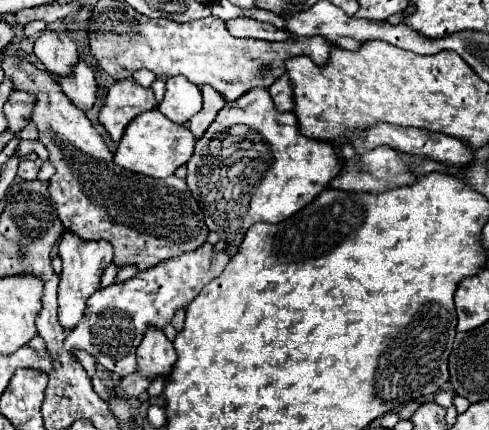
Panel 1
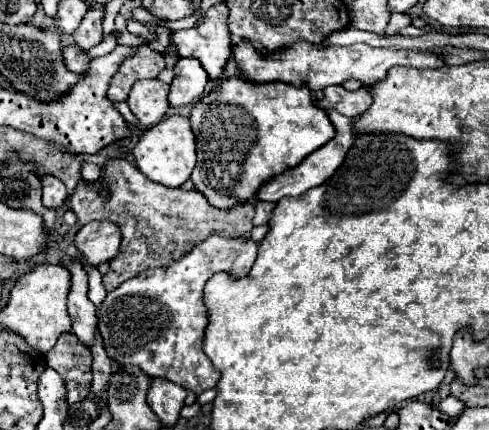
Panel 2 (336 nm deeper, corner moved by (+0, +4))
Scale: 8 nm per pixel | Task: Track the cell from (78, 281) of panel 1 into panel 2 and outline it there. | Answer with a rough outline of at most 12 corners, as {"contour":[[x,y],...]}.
{"contour":[[88,222],[76,232],[80,262],[96,268],[118,254],[120,230]]}

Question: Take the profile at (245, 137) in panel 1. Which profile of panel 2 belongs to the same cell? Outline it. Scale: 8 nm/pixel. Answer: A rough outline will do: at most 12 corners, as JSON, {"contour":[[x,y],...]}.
{"contour":[[224,78],[192,182],[234,208],[334,138],[308,88]]}

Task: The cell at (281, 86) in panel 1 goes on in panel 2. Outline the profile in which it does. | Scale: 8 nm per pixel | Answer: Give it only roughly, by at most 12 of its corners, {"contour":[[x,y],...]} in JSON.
{"contour":[[342,86],[324,88],[318,106],[360,116],[372,104],[366,88],[348,92]]}

